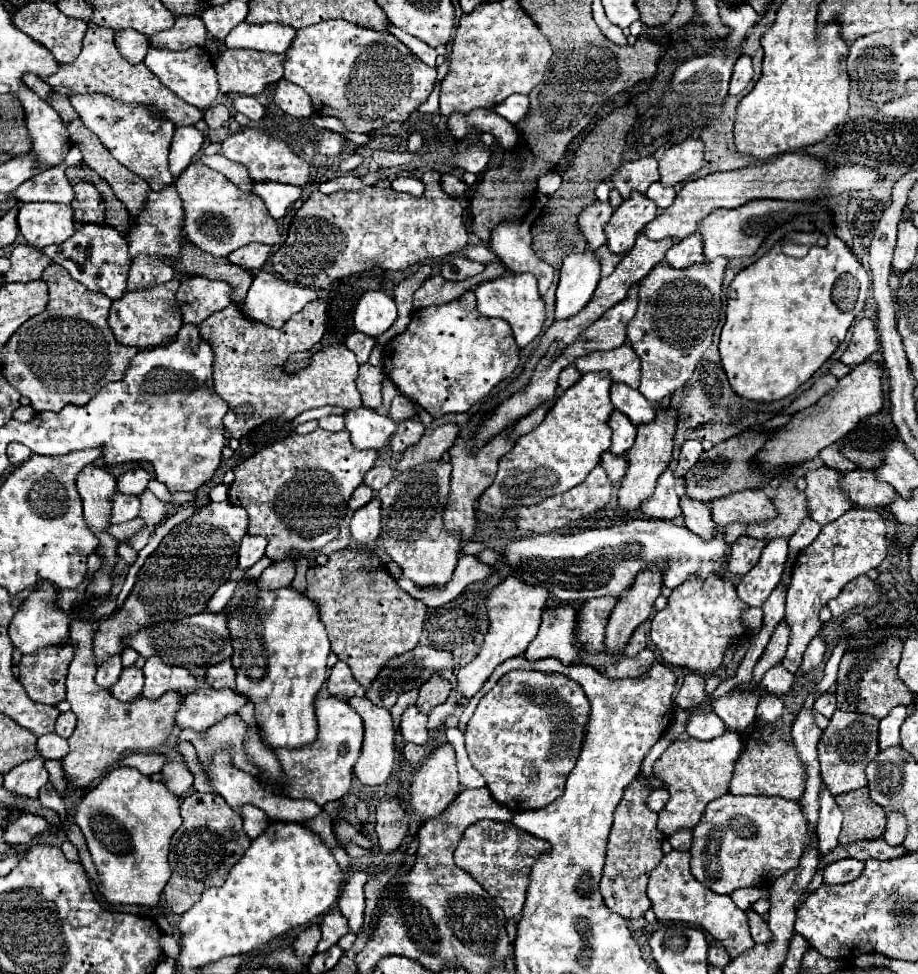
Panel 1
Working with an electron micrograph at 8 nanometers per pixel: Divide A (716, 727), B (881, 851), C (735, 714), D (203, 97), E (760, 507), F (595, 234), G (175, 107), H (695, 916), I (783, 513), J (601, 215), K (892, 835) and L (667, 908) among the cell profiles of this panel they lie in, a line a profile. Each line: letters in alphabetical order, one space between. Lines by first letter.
A
B
C
D
E
F J
G
H L
I
K

